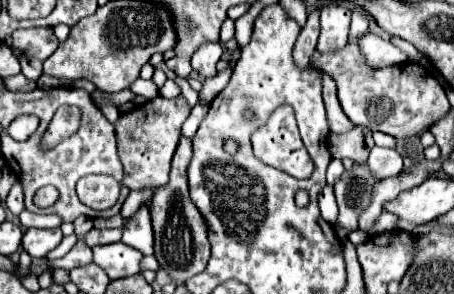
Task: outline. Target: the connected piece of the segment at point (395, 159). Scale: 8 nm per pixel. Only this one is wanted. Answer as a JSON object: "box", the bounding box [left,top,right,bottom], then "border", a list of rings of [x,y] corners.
{"box":[367,146,403,180],"border":[[[375,146],[371,150],[371,154],[369,154],[367,166],[369,166],[369,172],[373,174],[373,178],[383,180],[387,176],[399,174],[403,170],[403,160],[401,160],[401,156],[399,156],[397,150]]]}

